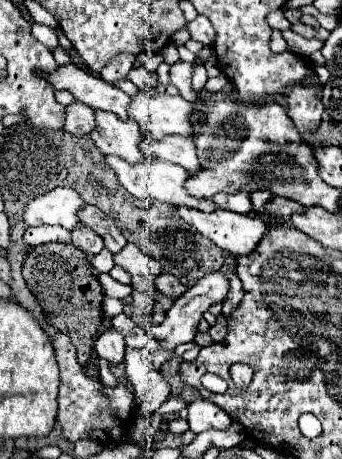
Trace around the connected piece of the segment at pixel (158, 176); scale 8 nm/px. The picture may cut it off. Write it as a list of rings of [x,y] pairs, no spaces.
[[[109,155],[105,159],[115,169],[121,185],[137,199],[157,199],[157,201],[171,203],[171,205],[187,205],[187,207],[193,207],[193,209],[201,209],[205,213],[217,209],[213,199],[199,199],[199,197],[193,197],[193,195],[187,193],[185,181],[191,177],[191,173],[185,171],[181,165],[173,165],[173,163],[167,163],[163,159],[157,159],[157,157],[147,161],[147,163],[139,163],[139,165],[131,165],[131,163],[123,161],[121,157],[115,157],[115,155]]]

